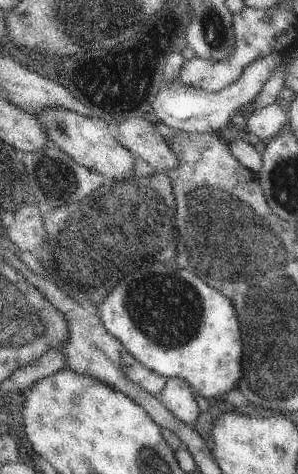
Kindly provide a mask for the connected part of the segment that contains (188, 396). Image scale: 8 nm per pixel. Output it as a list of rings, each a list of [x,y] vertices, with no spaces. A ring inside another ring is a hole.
[[[172,377],[167,380],[160,399],[163,405],[176,415],[183,423],[193,425],[201,409],[195,400],[194,389],[183,379]]]

